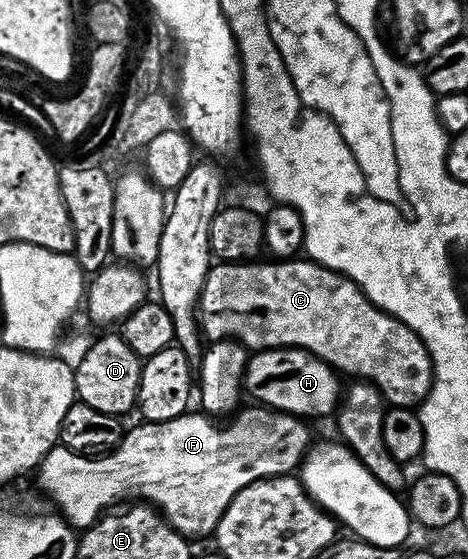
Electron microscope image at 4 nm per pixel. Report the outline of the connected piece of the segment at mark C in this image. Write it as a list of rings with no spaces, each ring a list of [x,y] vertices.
[[[311,259],[267,260],[259,263],[216,263],[209,268],[198,304],[199,331],[209,342],[231,339],[248,351],[290,349],[307,343],[317,357],[328,359],[335,345],[352,340],[349,367],[360,368],[359,376],[375,385],[393,406],[404,407],[412,403],[408,401],[417,400],[416,389],[412,385],[417,385],[421,391],[431,386],[432,361],[422,339],[413,329],[406,327],[406,323],[377,307],[351,276],[327,269]]]

